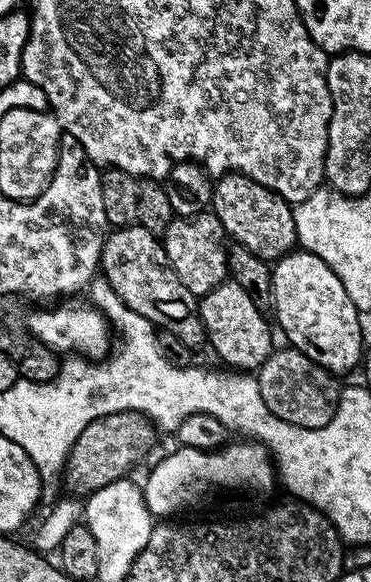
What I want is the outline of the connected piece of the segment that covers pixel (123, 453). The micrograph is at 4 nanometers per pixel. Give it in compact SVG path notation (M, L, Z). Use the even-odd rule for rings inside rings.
M117 412L93 420L75 441L65 462L63 485L73 495L88 495L107 487L107 483L128 478L129 473L149 453L155 443L156 426L141 412Z

